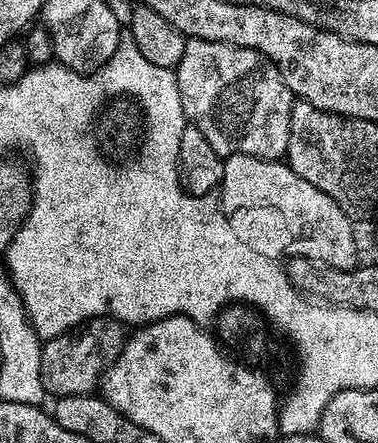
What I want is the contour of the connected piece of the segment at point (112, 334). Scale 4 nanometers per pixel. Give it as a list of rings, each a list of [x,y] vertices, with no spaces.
[[[89,319],[81,327],[48,339],[42,345],[42,380],[51,396],[89,395],[99,386],[110,366],[120,357],[128,335],[117,319]]]

